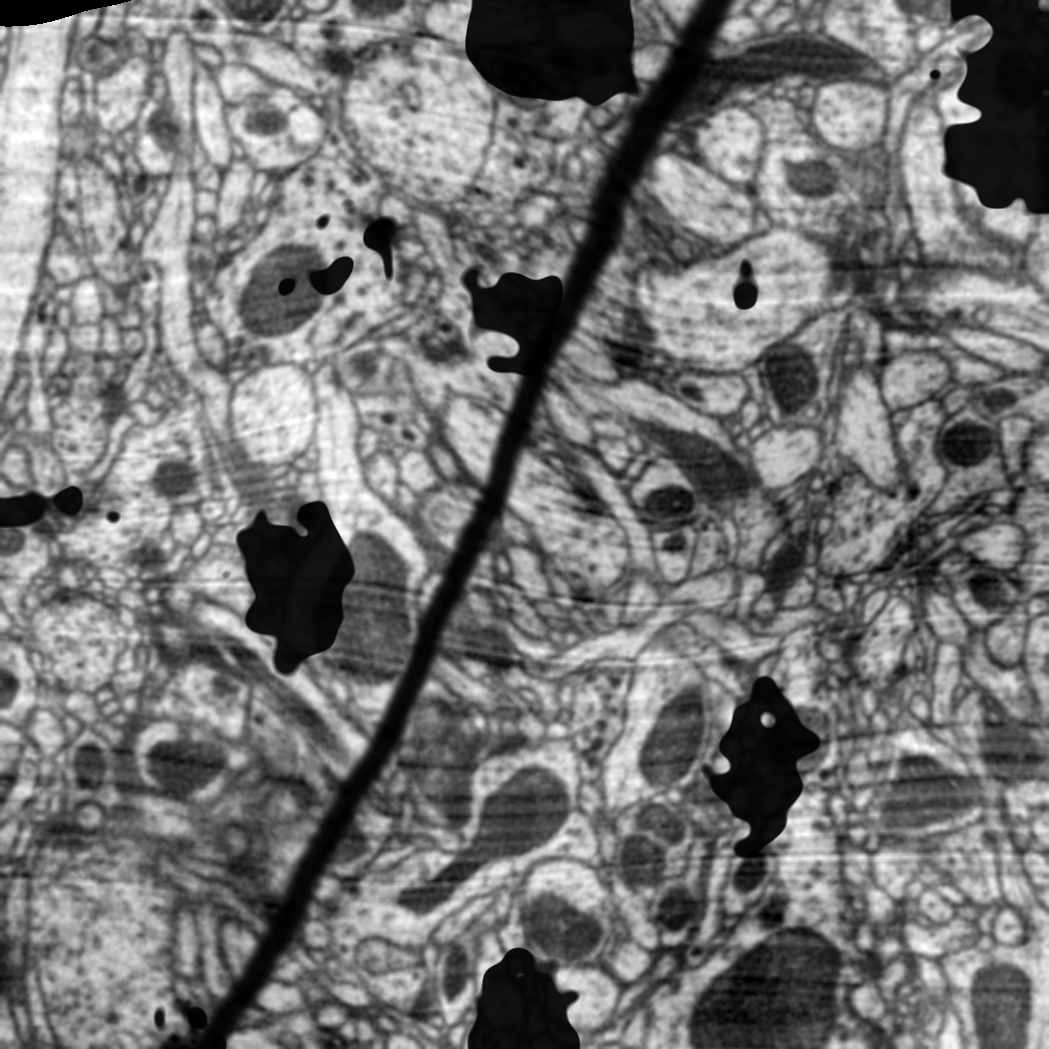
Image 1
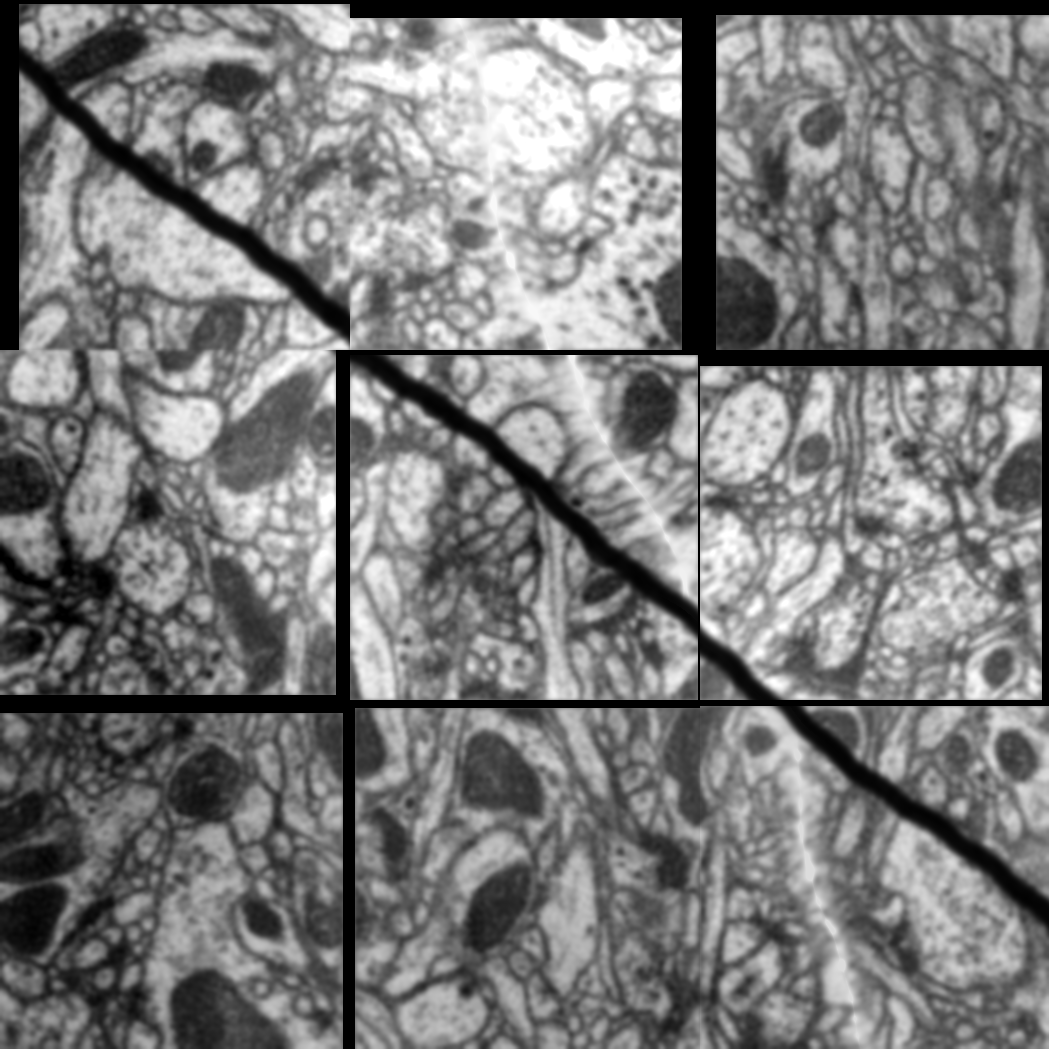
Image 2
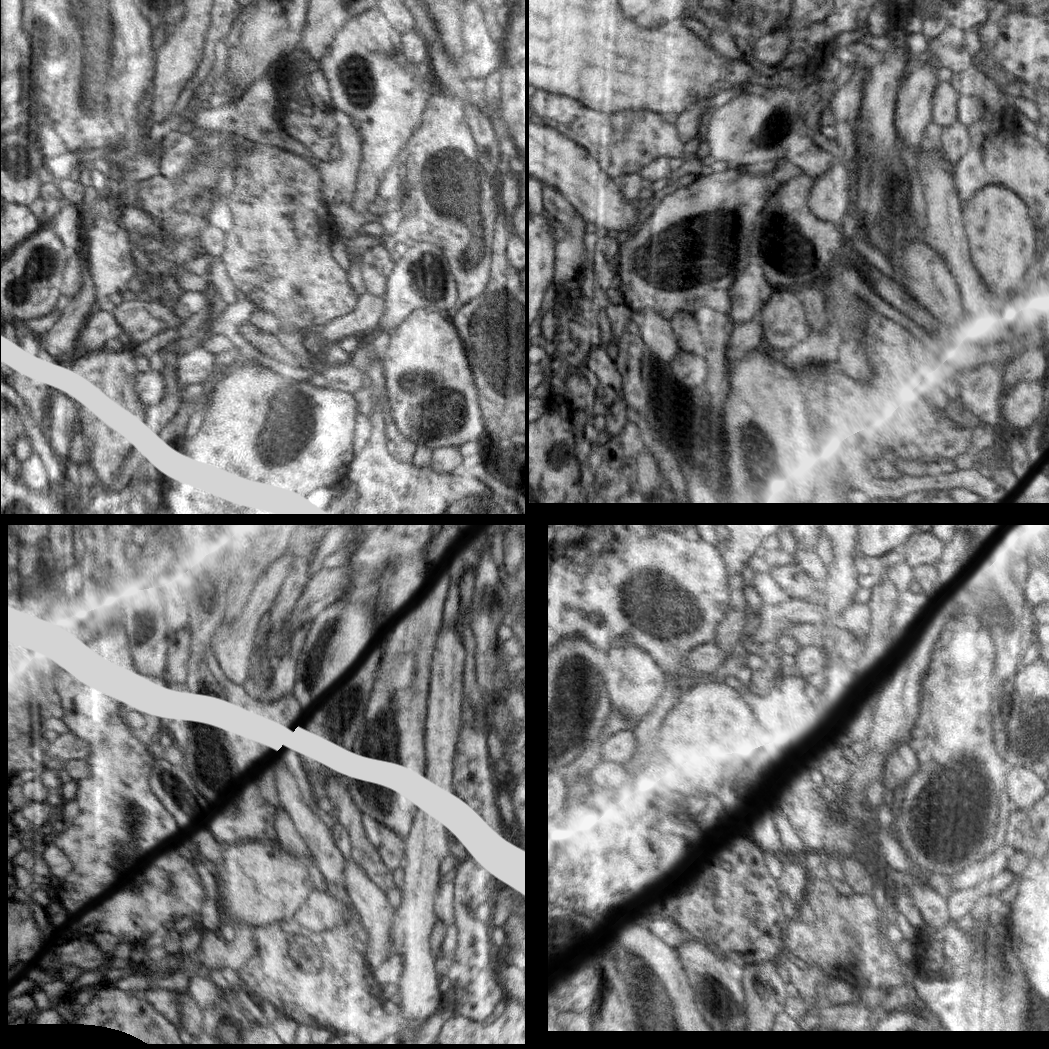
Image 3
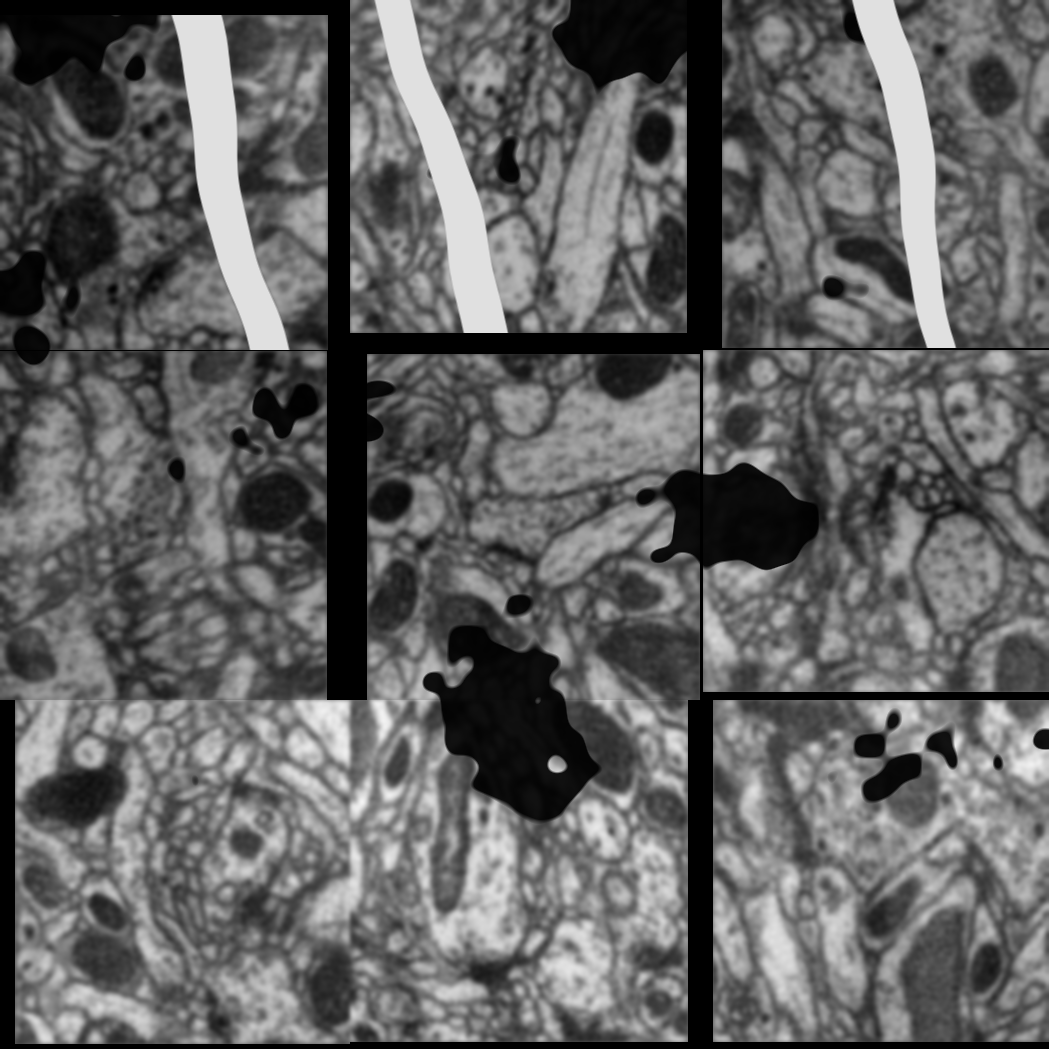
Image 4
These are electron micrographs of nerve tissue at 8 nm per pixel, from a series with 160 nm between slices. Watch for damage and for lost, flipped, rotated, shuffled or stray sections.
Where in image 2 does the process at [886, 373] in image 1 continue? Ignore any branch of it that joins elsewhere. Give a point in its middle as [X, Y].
[50, 375]

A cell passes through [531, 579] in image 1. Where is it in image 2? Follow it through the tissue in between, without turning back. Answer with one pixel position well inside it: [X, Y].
[500, 509]

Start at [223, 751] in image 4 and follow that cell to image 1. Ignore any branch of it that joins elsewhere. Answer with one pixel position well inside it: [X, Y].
[801, 594]

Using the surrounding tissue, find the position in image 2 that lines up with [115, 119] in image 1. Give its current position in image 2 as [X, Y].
[865, 96]

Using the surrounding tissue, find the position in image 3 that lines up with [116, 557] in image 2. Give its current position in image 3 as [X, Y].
[541, 315]

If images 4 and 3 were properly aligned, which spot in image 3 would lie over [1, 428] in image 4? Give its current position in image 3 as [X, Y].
[329, 192]

